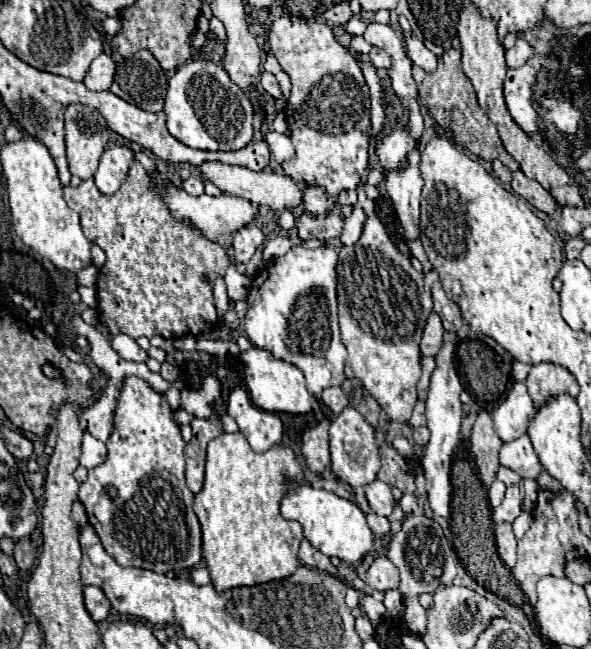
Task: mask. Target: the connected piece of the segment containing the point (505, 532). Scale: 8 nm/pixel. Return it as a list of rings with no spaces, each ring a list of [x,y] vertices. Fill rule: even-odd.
[[[510,524],[496,526],[496,546],[498,546],[498,554],[504,560],[504,564],[508,568],[514,568],[514,564],[516,564],[516,538],[512,534]]]

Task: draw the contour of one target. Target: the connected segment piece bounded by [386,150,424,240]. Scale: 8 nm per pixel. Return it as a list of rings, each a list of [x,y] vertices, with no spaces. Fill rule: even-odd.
[[[414,150],[408,156],[408,162],[410,166],[406,170],[386,174],[386,190],[392,198],[392,206],[404,228],[404,238],[418,240],[420,238],[420,190],[424,186],[424,180],[420,178],[420,170],[418,170],[420,152]]]

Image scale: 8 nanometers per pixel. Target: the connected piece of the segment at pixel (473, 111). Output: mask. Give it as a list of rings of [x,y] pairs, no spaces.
[[[448,50],[444,52],[444,56],[438,60],[438,70],[434,74],[424,72],[422,68],[414,66],[412,68],[412,76],[418,84],[418,94],[420,94],[420,104],[426,106],[430,110],[430,114],[436,118],[436,122],[440,126],[450,126],[450,130],[456,136],[456,142],[466,148],[470,154],[482,158],[482,160],[502,160],[512,172],[520,168],[520,164],[504,150],[496,126],[490,122],[490,118],[486,116],[486,112],[478,106],[476,102],[476,94],[474,88],[470,84],[470,80],[464,76],[462,66],[460,66],[460,52],[456,50]]]

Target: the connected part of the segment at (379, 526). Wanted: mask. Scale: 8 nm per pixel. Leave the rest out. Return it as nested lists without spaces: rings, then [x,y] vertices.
[[[370,512],[368,516],[366,516],[366,520],[368,520],[368,526],[370,526],[370,530],[376,534],[376,536],[384,536],[384,534],[388,534],[390,532],[390,522],[388,522],[388,518],[378,518],[374,512]]]

